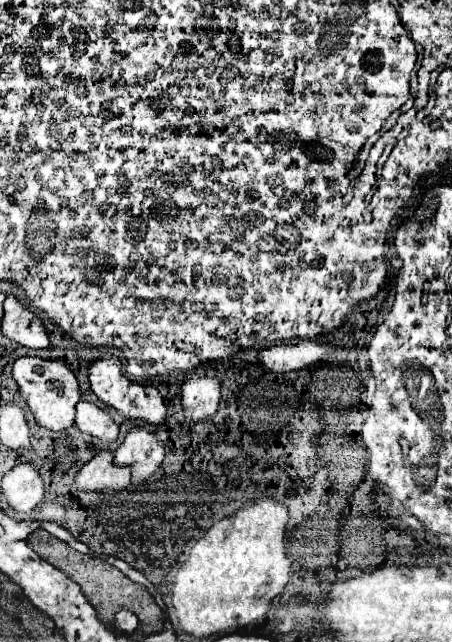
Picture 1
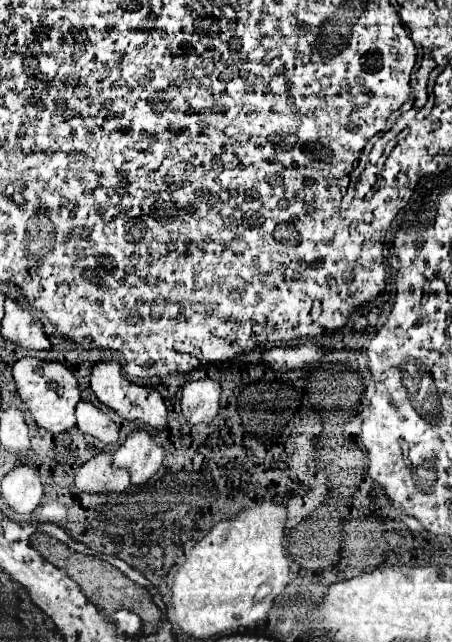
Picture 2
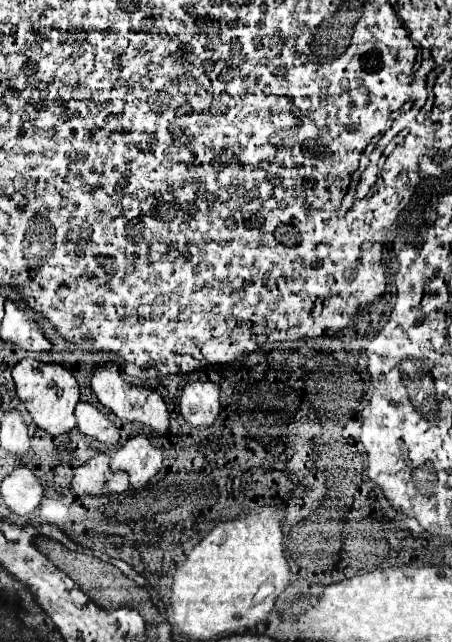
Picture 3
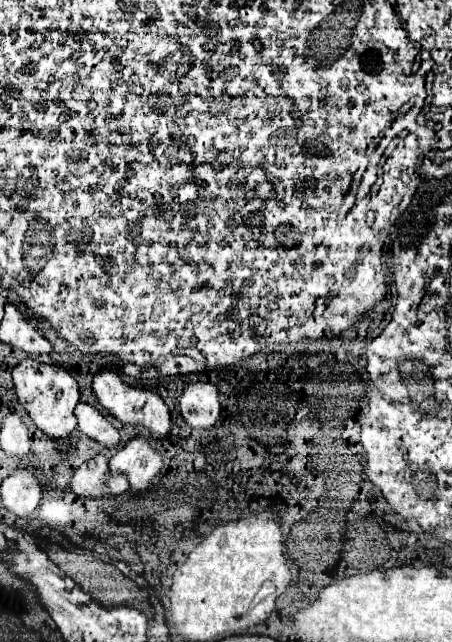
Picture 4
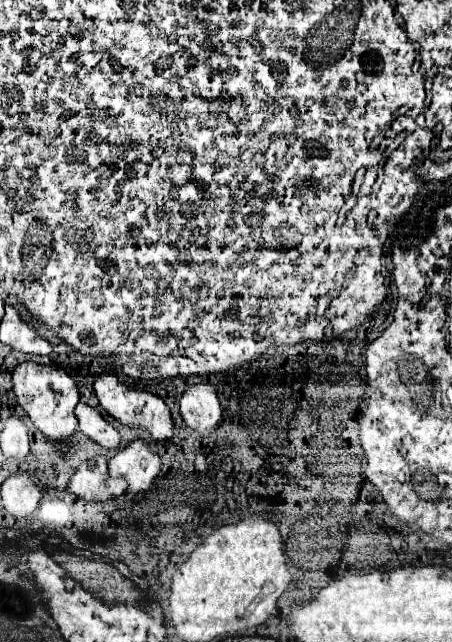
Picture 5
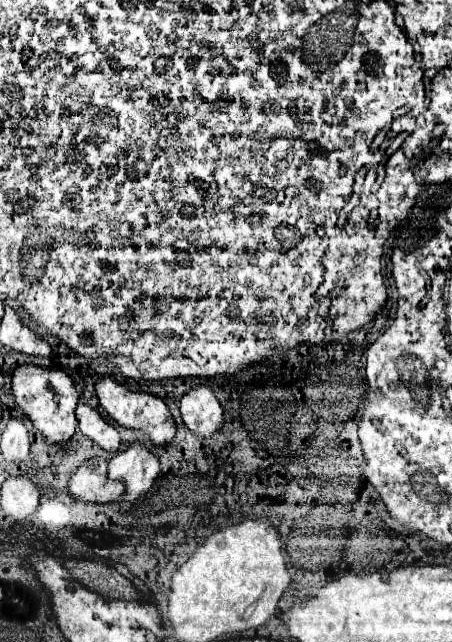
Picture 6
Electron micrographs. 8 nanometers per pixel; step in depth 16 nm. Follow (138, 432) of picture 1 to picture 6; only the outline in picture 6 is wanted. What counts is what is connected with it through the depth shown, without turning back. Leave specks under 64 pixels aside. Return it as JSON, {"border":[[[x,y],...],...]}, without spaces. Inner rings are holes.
{"border":[[[140,442],[124,452],[118,452],[108,462],[108,478],[122,480],[126,484],[122,502],[136,502],[144,498],[160,472],[160,460],[148,452]]]}

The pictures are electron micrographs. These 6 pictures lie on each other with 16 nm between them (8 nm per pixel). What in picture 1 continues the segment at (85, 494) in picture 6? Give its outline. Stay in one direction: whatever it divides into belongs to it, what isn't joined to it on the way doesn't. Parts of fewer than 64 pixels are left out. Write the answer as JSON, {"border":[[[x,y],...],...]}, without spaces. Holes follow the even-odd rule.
{"border":[[[100,452],[90,462],[86,462],[76,474],[76,488],[86,492],[102,490],[126,490],[130,486],[130,470],[114,466],[110,452]]]}

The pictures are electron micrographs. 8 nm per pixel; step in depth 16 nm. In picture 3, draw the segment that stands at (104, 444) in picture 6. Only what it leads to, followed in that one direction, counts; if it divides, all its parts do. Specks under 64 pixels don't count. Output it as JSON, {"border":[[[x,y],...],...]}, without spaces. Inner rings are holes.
{"border":[[[78,402],[76,420],[78,420],[78,430],[82,434],[92,436],[92,438],[96,438],[98,442],[102,442],[106,446],[118,444],[118,440],[120,440],[118,428],[110,422],[108,414],[104,414],[96,406],[86,404],[86,402]]]}

